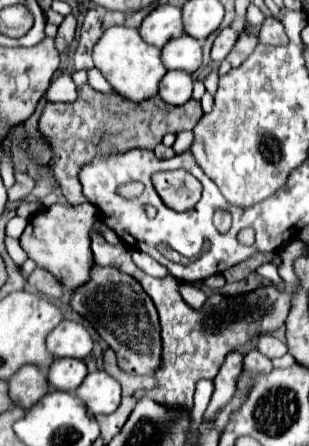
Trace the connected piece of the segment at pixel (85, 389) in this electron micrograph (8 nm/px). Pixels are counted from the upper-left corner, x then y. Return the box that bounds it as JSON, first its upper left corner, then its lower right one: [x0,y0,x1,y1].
[75,371,121,413]

